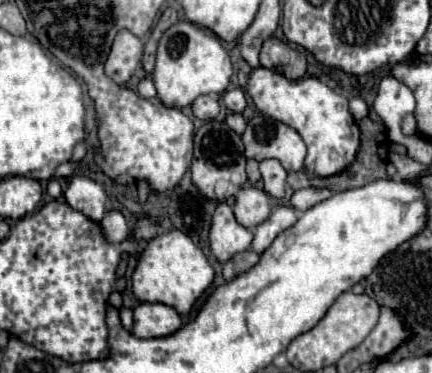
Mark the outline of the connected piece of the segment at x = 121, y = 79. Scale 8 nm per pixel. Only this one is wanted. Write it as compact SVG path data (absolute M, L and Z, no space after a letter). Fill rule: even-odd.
M121 30L105 62L105 74L117 84L125 84L139 66L141 56L143 56L143 42L129 30Z

